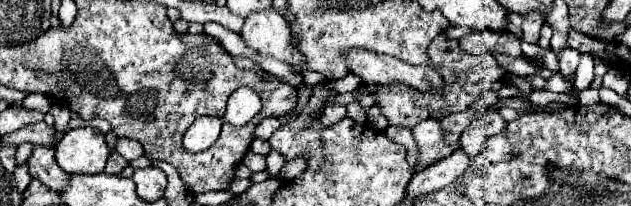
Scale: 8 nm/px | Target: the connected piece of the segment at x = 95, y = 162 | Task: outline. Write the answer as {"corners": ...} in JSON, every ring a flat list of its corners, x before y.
{"corners":[[93,127,71,129,55,151,57,163,67,173,101,173,111,155,105,135]]}

